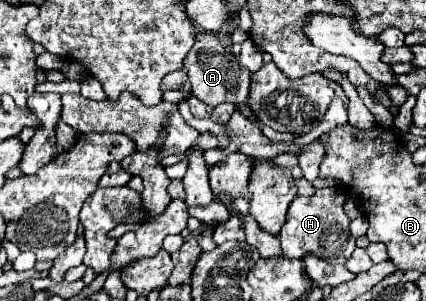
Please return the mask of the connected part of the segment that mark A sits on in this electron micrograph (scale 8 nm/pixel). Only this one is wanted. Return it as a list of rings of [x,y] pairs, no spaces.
[[[199,31],[195,35],[195,45],[185,59],[183,69],[187,71],[187,77],[191,81],[191,93],[195,97],[199,97],[203,103],[207,103],[211,107],[217,107],[219,103],[233,103],[235,107],[247,105],[251,73],[247,67],[239,65],[237,57],[233,53],[229,53],[215,35],[207,33],[207,31]]]

